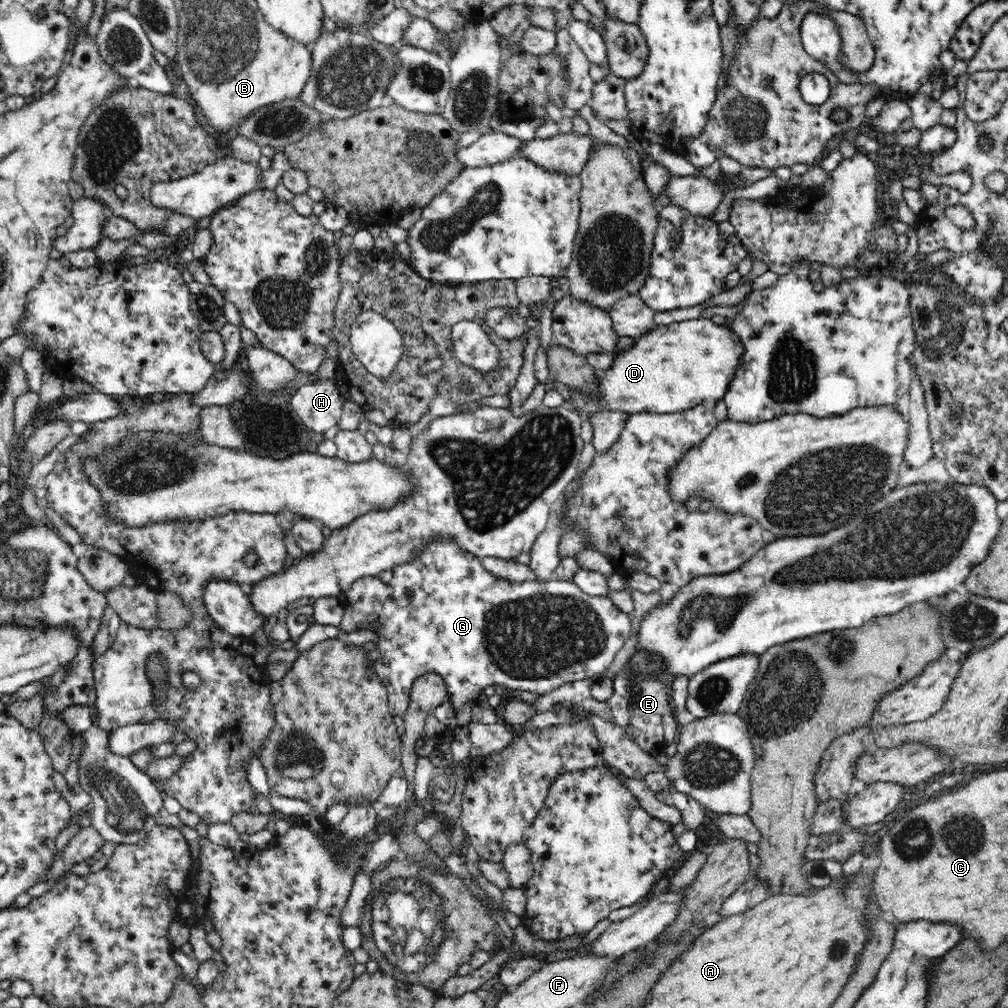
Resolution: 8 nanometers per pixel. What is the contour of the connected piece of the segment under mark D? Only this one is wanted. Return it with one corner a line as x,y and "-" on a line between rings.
704,317
656,326
634,340
629,350
613,357
607,370
596,370
594,395
566,387
571,391
571,411
580,417
585,443
593,438
591,416
600,411
668,414
684,412
704,402
715,404
725,396
743,354
743,345
732,329

